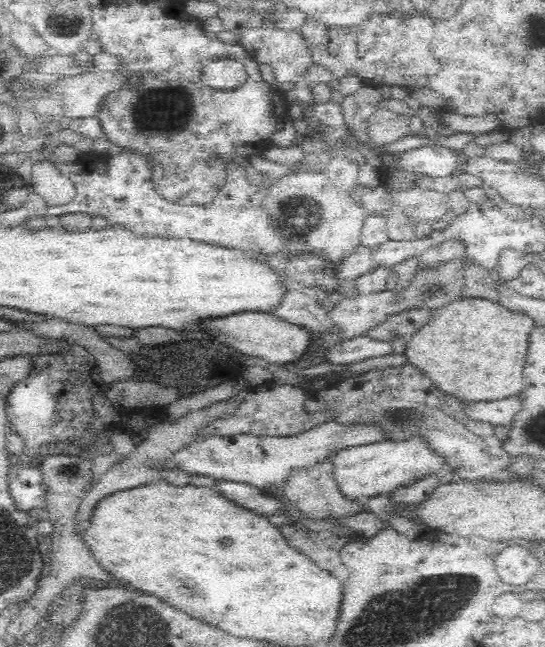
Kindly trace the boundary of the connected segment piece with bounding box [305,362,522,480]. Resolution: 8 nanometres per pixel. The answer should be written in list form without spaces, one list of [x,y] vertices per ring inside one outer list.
[[[410,362],[371,370],[350,377],[330,390],[312,393],[312,397],[305,402],[305,407],[308,412],[319,415],[320,410],[328,404],[335,406],[339,414],[337,420],[340,422],[375,422],[391,430],[392,439],[395,440],[404,440],[414,434],[423,436],[431,448],[445,456],[447,464],[455,468],[457,479],[522,478],[504,469],[509,454],[496,438],[494,428],[489,424],[468,419],[457,396],[440,392],[432,377]]]

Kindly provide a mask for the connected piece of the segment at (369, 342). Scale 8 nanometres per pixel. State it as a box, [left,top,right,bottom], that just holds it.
[328,334,394,364]

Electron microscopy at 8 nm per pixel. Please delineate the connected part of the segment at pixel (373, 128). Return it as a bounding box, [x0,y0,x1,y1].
[367,107,412,146]

